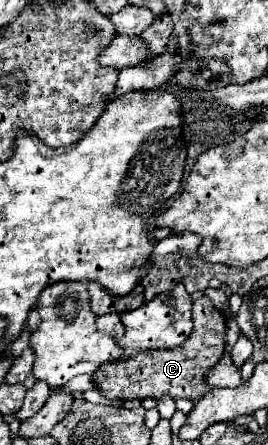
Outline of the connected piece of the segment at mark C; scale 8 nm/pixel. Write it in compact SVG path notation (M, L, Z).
M199 297L193 303L193 331L187 341L175 349L159 349L159 351L141 351L133 359L115 361L99 367L95 371L93 381L99 391L109 399L191 399L197 401L213 387L207 383L207 373L219 363L225 353L225 325L227 315L219 311L207 297Z

